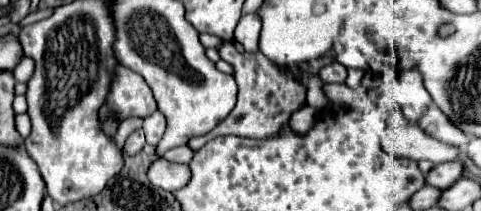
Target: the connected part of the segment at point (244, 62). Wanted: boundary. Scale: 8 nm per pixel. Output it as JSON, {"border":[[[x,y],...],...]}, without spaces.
{"border":[[[231,39],[231,41],[223,41],[219,45],[219,55],[221,59],[225,59],[227,63],[231,63],[235,67],[235,81],[239,85],[239,101],[235,105],[235,109],[207,135],[201,137],[193,137],[189,139],[189,147],[193,147],[193,151],[201,149],[205,143],[209,143],[215,137],[223,137],[223,135],[237,135],[237,137],[249,137],[249,139],[265,139],[275,135],[283,125],[287,125],[289,115],[293,111],[297,111],[299,107],[305,105],[305,95],[307,95],[307,87],[295,77],[291,75],[291,71],[295,71],[295,65],[287,65],[281,67],[277,63],[273,63],[271,59],[267,59],[263,53],[249,53],[245,51],[245,47]]]}

